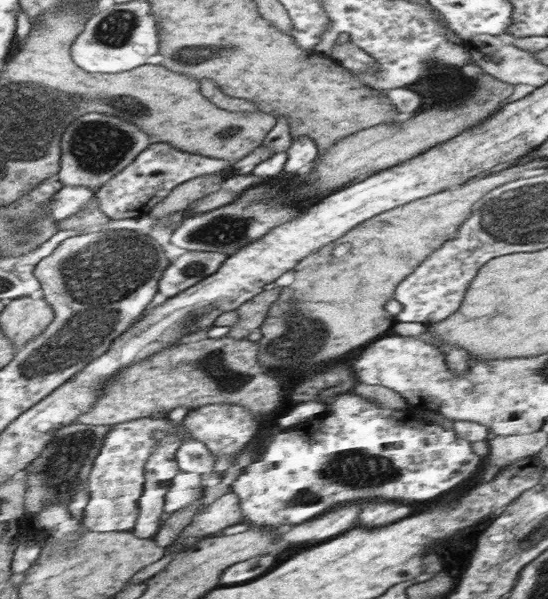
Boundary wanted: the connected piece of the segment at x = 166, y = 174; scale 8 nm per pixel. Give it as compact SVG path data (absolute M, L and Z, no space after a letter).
M165 142L151 144L149 148L145 148L141 154L138 154L131 164L127 164L128 166L124 170L121 170L119 174L95 192L97 204L101 212L113 220L140 218L147 215L175 186L179 186L195 176L201 176L201 174L219 172L227 164L229 162L223 162L223 160L181 152L177 148L171 148Z

